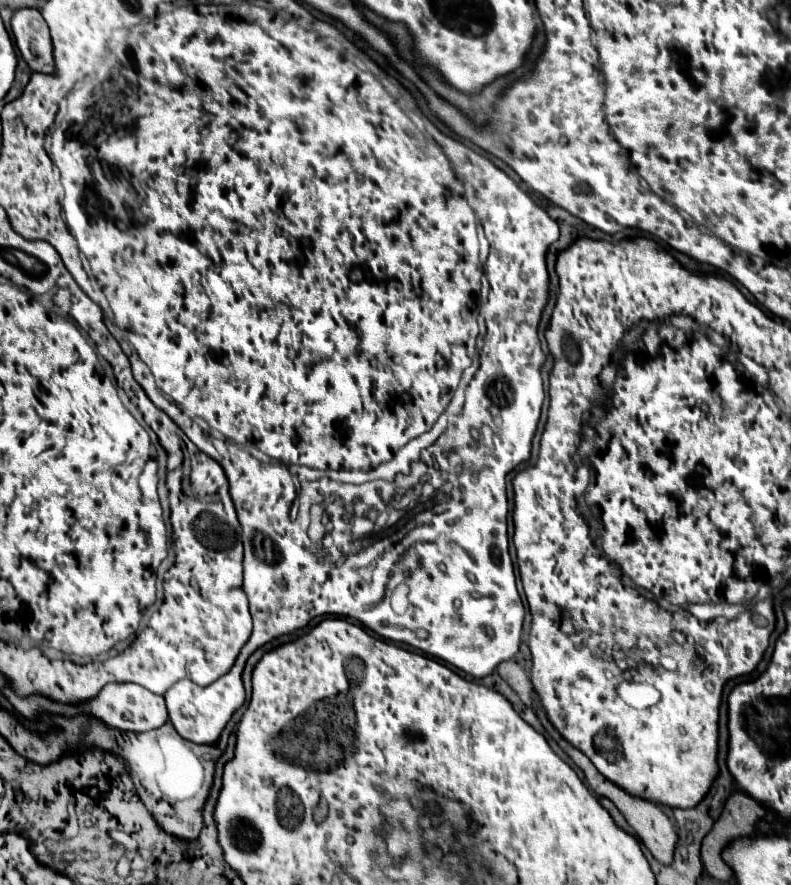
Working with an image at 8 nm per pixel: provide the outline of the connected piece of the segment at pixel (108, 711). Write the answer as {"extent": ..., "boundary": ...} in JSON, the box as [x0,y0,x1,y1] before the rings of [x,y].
{"extent":[70,682,168,732],"boundary":[[[130,682],[106,684],[106,688],[102,688],[98,696],[86,700],[84,704],[80,702],[78,706],[70,706],[70,710],[76,710],[78,714],[92,714],[112,728],[130,730],[130,732],[154,730],[154,728],[160,728],[164,722],[168,722],[164,696],[154,696],[154,692],[150,692],[138,684],[130,684]]]}

